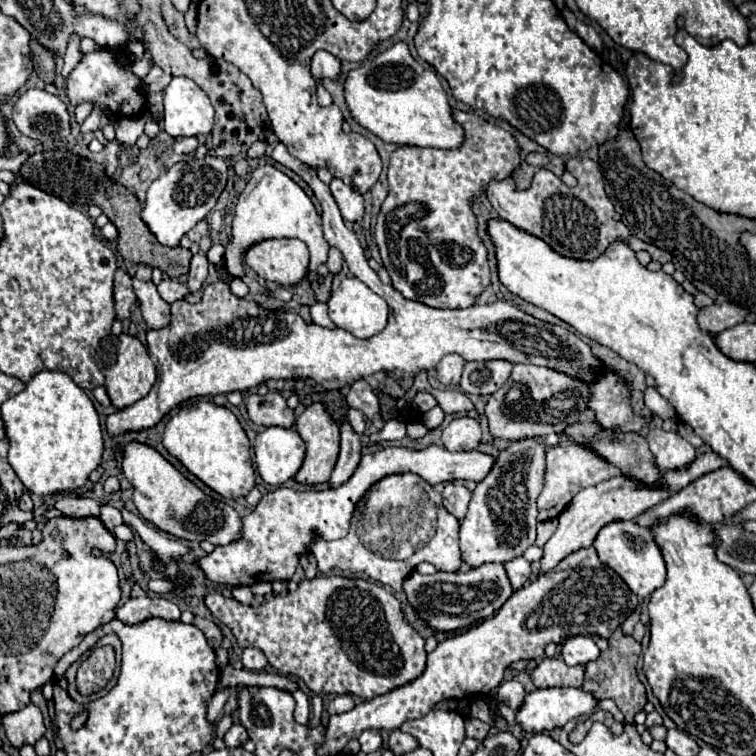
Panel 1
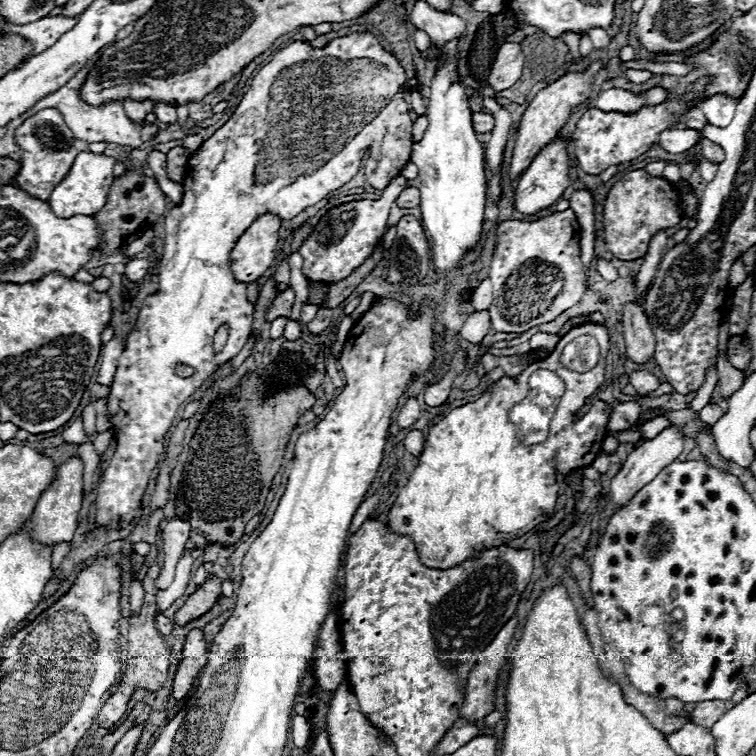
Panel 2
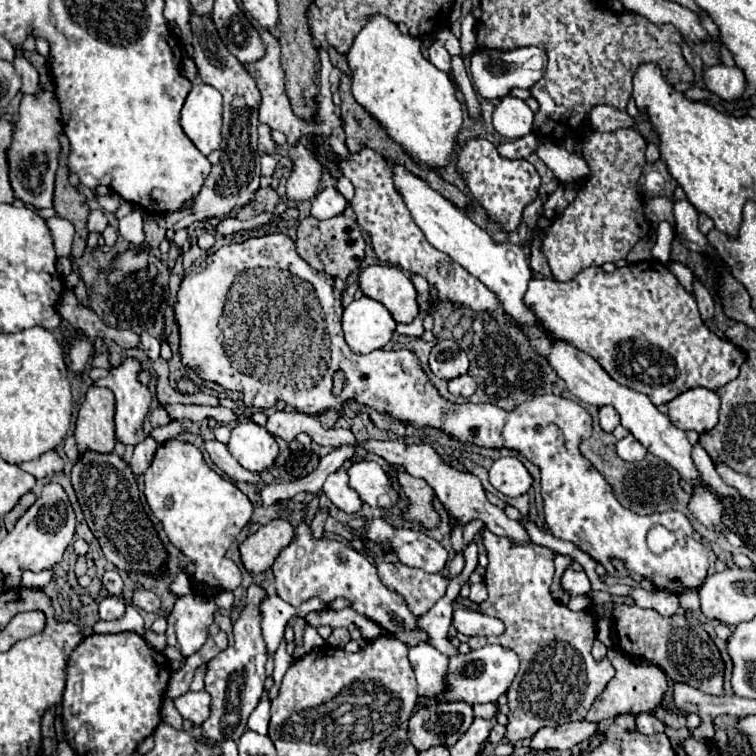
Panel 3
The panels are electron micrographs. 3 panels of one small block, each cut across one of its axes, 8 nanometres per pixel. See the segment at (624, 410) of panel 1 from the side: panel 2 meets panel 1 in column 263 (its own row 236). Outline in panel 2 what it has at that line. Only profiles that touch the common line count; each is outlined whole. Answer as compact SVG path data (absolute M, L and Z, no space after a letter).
M399 175L383 190L380 200L354 200L330 208L314 226L312 234L298 248L304 258L304 276L316 282L338 282L346 278L352 270L356 270L360 264L364 264L364 260L372 256L374 248L386 234L390 206L404 188L406 179Z

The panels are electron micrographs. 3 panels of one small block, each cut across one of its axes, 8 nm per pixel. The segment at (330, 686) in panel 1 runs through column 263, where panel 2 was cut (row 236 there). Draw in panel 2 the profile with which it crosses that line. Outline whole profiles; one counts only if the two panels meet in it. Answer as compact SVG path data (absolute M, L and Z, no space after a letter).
M644 170L628 172L610 190L604 202L604 242L608 252L618 260L642 258L656 230L672 228L682 220L678 194L666 178L656 178Z

